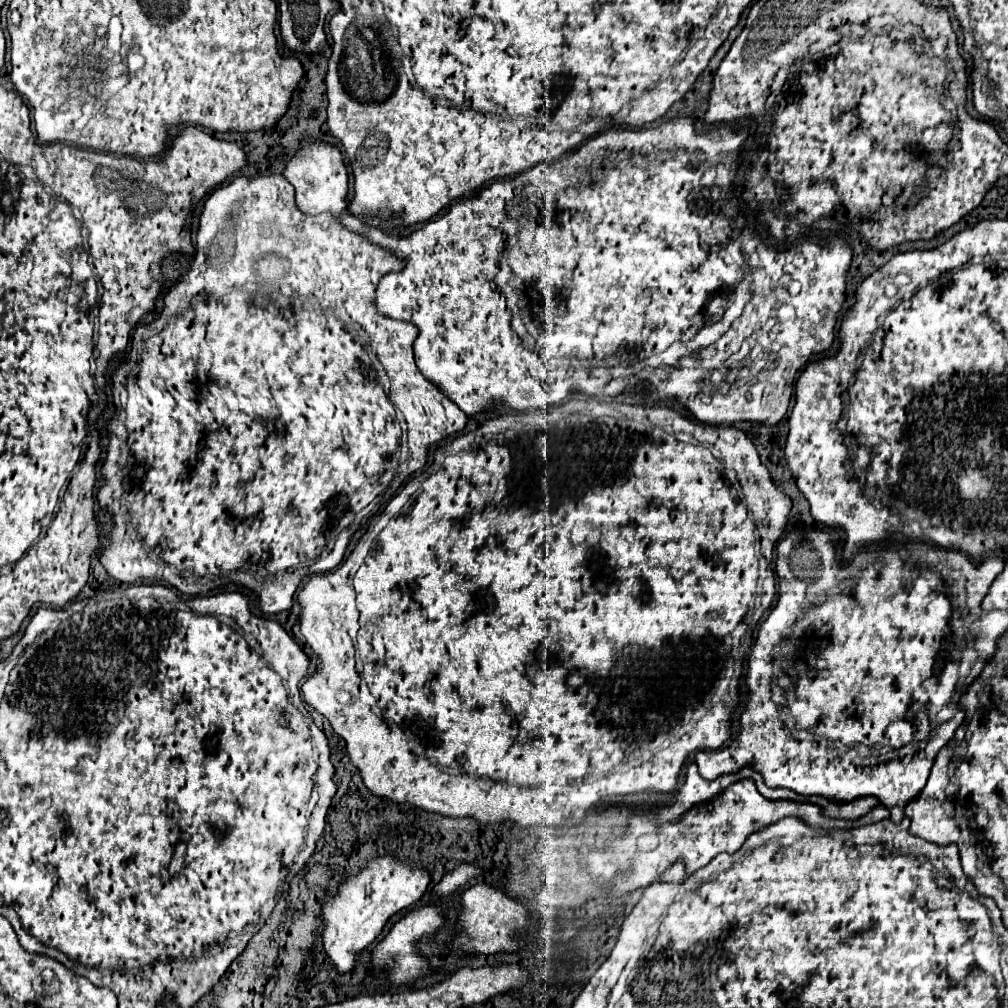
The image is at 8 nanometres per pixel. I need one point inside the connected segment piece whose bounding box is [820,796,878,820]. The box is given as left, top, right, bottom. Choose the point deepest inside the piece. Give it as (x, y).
(856, 808)

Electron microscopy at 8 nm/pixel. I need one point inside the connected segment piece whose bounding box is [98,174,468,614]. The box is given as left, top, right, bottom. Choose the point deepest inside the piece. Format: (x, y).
(209, 500)

